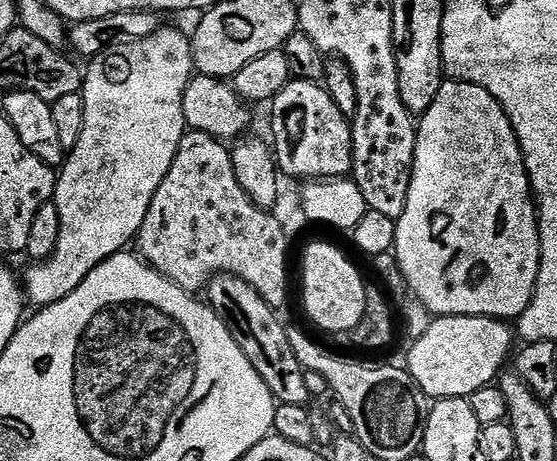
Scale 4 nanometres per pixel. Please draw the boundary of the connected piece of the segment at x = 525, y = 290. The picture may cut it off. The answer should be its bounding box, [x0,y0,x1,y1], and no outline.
[393,81,541,321]

